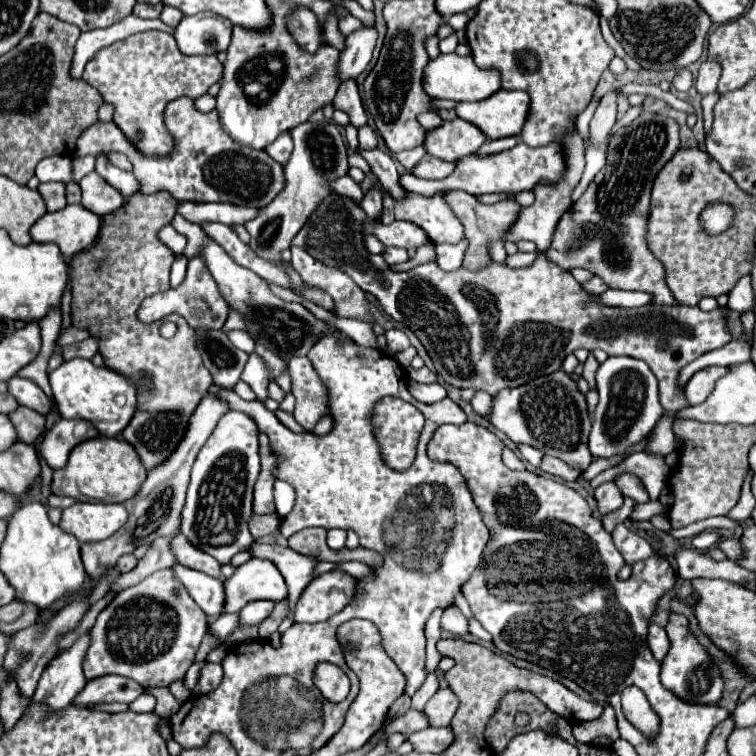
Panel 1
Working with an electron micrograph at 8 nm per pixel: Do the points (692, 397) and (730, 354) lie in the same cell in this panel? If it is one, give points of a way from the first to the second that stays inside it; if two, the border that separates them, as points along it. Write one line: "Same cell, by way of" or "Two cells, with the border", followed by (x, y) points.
Two cells, with the border (683, 390), (688, 380), (696, 372), (713, 365), (729, 367)

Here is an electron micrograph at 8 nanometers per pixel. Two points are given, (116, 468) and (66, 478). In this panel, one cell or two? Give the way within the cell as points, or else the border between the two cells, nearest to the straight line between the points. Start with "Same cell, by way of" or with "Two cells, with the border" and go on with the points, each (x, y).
Same cell, by way of (117, 471)

